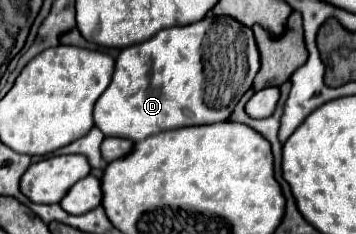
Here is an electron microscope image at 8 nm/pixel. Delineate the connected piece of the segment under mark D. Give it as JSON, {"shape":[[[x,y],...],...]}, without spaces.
{"shape":[[[207,17],[185,27],[163,29],[149,41],[120,51],[111,85],[95,103],[95,127],[99,127],[105,137],[125,137],[137,143],[167,129],[227,121],[239,97],[253,85],[257,71],[259,51],[253,39],[253,31],[231,17],[219,17],[219,37],[215,17]]]}

